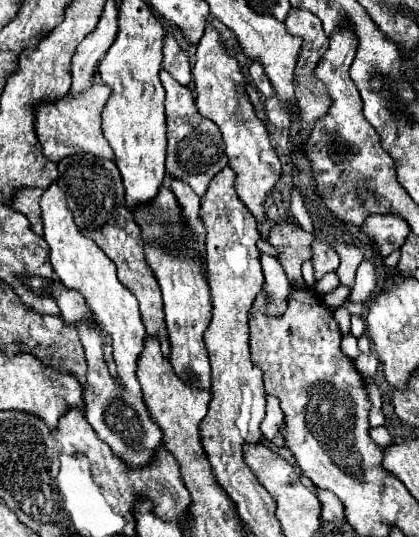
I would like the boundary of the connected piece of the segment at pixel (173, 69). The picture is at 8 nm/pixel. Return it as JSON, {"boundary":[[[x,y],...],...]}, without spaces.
{"boundary":[[[172,34],[164,36],[164,70],[174,78],[178,80],[182,86],[188,86],[190,84],[190,64],[188,64],[188,56],[180,50],[176,38]]]}

